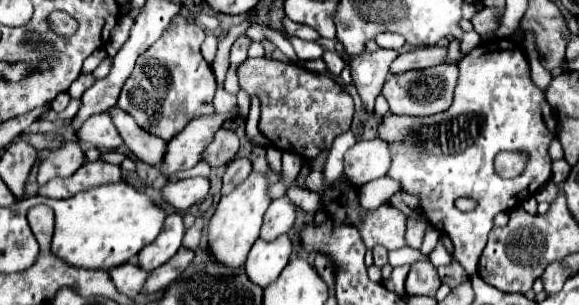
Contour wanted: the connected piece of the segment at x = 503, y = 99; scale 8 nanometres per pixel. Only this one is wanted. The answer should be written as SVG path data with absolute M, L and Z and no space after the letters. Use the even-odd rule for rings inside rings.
M499 38L499 40L491 40L491 42L483 42L479 44L477 48L473 48L467 56L463 56L459 60L459 84L455 88L455 100L451 104L451 108L447 112L439 112L439 114L433 114L433 116L427 116L427 118L411 118L411 116L397 116L397 114L387 114L383 116L383 122L377 126L377 138L381 138L383 142L389 144L389 150L391 150L391 166L389 166L389 172L387 176L397 180L401 184L401 190L407 192L407 194L413 194L413 196L419 196L419 204L421 204L421 212L427 216L429 224L433 228L437 228L439 232L447 234L451 240L453 240L453 246L455 246L455 260L465 268L465 272L471 276L477 272L477 260L487 244L487 236L491 232L491 226L493 226L493 218L499 214L499 212L507 212L507 210L513 210L515 206L519 206L523 202L523 198L527 198L527 194L537 194L537 190L549 182L551 178L551 158L547 154L547 148L557 132L557 118L553 116L553 108L549 106L549 102L545 100L545 94L531 82L529 78L529 66L527 66L527 60L523 56L523 50L521 46L511 40L511 38ZM501 150L513 150L513 152L527 152L529 154L529 160L527 160L527 166L525 170L517 176L517 178L511 178L511 180L503 180L501 176L495 174L493 170L493 158L497 156L497 152ZM457 198L473 198L477 202L477 206L471 210L471 212L461 212L455 208L455 200Z

